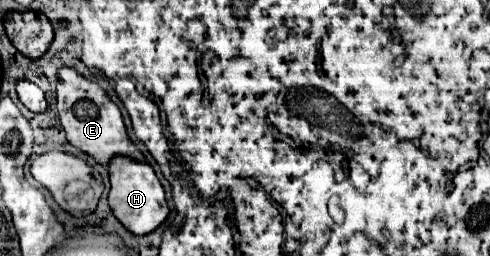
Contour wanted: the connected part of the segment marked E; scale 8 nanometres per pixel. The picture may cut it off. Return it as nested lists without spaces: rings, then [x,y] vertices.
[[[60,68],[56,94],[58,94],[58,116],[66,130],[66,138],[72,146],[86,152],[102,166],[106,166],[116,156],[126,156],[144,162],[142,152],[126,134],[126,126],[122,122],[118,106],[108,98],[108,94],[98,84],[86,80],[72,68]]]

